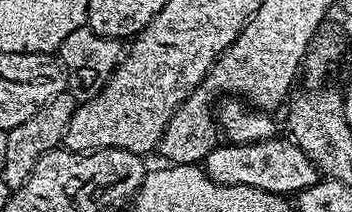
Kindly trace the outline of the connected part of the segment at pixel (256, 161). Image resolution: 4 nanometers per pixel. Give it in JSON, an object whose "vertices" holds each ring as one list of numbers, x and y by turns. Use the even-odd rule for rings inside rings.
{"vertices":[[280,135,245,145,221,143,214,151,210,151,210,155,206,155,202,168,209,179,219,185,245,185,281,195,298,194,322,177,306,151,302,151,295,141]]}

